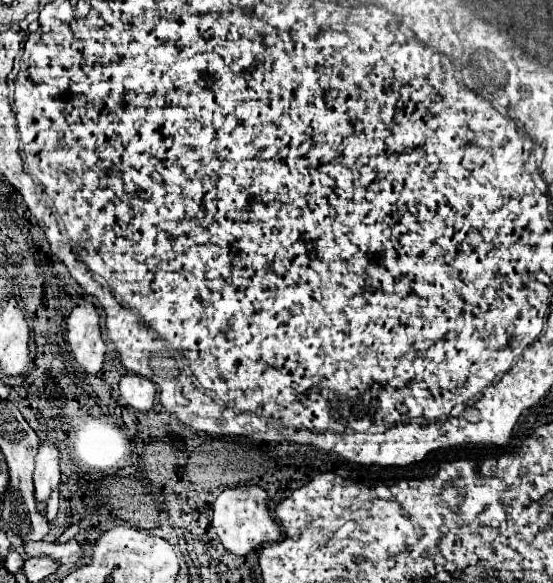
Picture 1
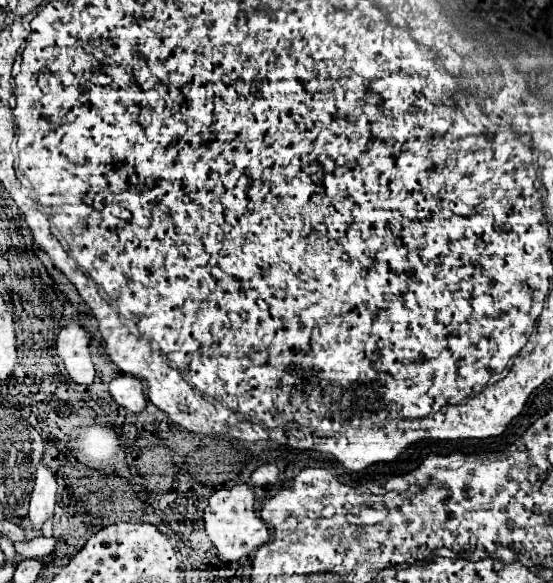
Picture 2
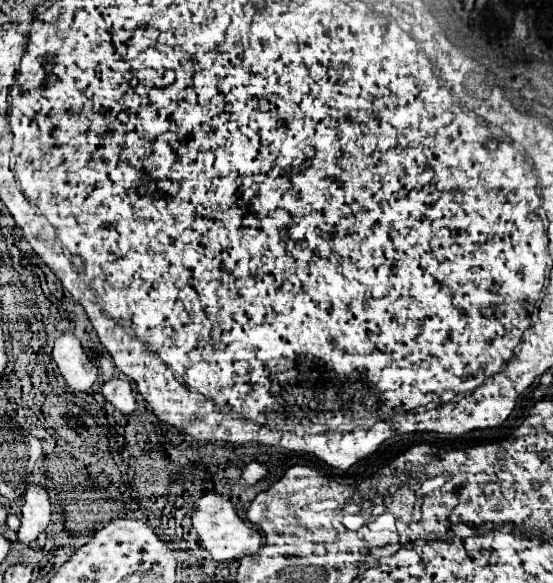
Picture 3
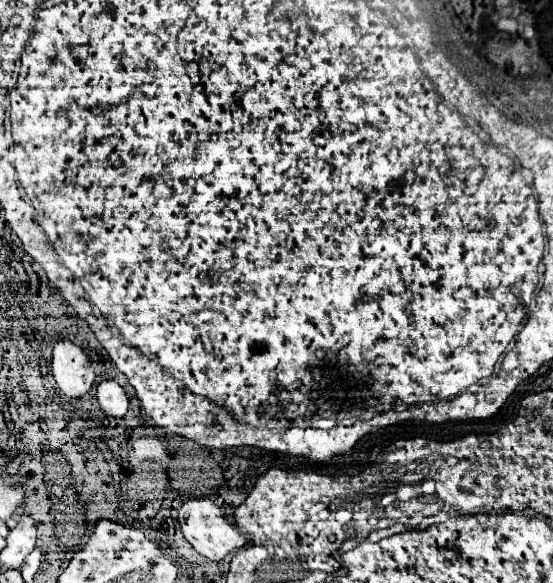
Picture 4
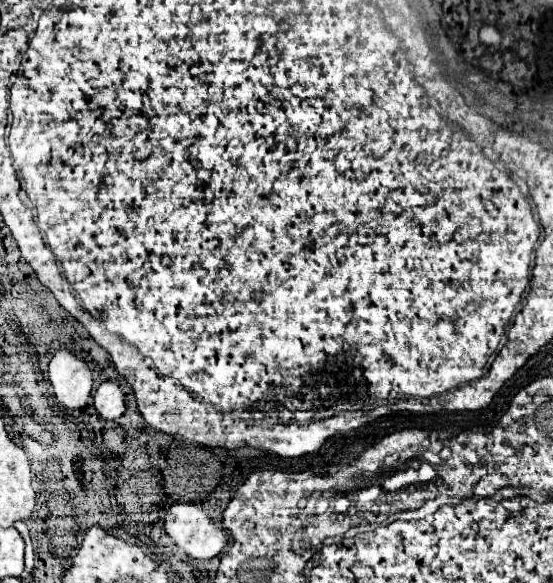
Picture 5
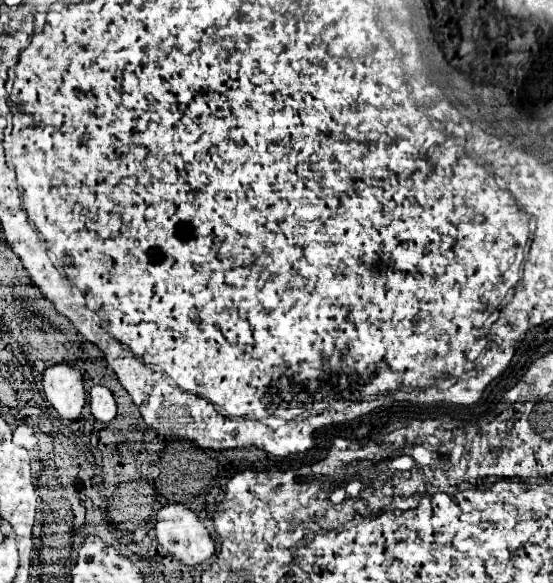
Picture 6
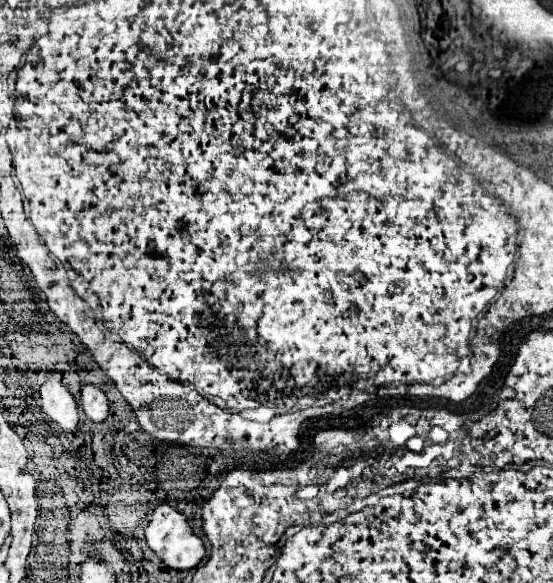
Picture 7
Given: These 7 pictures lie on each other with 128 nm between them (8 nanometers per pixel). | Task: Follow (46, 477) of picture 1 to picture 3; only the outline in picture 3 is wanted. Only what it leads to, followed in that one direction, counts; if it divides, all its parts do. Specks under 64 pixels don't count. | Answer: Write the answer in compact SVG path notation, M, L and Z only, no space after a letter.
M28 486L22 504L18 544L30 548L30 544L36 542L38 534L50 524L50 512L50 500L44 486Z

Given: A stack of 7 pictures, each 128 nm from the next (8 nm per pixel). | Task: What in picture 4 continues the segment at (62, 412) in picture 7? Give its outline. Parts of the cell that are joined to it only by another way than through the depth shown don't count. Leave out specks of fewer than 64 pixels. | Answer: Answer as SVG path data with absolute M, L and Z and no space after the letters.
M70 342L54 344L52 374L60 392L68 398L80 398L88 394L96 378L90 360L82 352L82 348Z

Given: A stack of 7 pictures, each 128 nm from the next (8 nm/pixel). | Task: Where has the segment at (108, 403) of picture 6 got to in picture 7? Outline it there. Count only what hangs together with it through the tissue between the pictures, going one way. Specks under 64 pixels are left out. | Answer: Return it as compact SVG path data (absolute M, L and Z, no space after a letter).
M84 384L82 386L82 390L80 390L80 404L82 404L84 414L92 422L102 422L108 416L108 398L94 384Z

